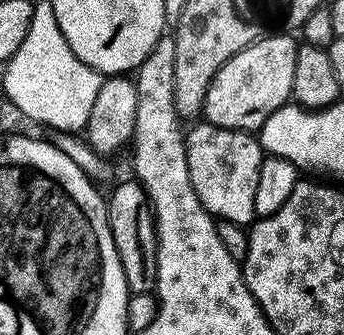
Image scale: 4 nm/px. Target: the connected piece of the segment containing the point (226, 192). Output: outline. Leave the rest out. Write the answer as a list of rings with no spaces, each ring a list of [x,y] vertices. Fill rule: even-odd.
[[[198,122],[185,135],[185,156],[191,185],[199,201],[218,220],[249,225],[255,219],[255,189],[263,158],[260,138],[247,131],[217,127],[214,123]]]

